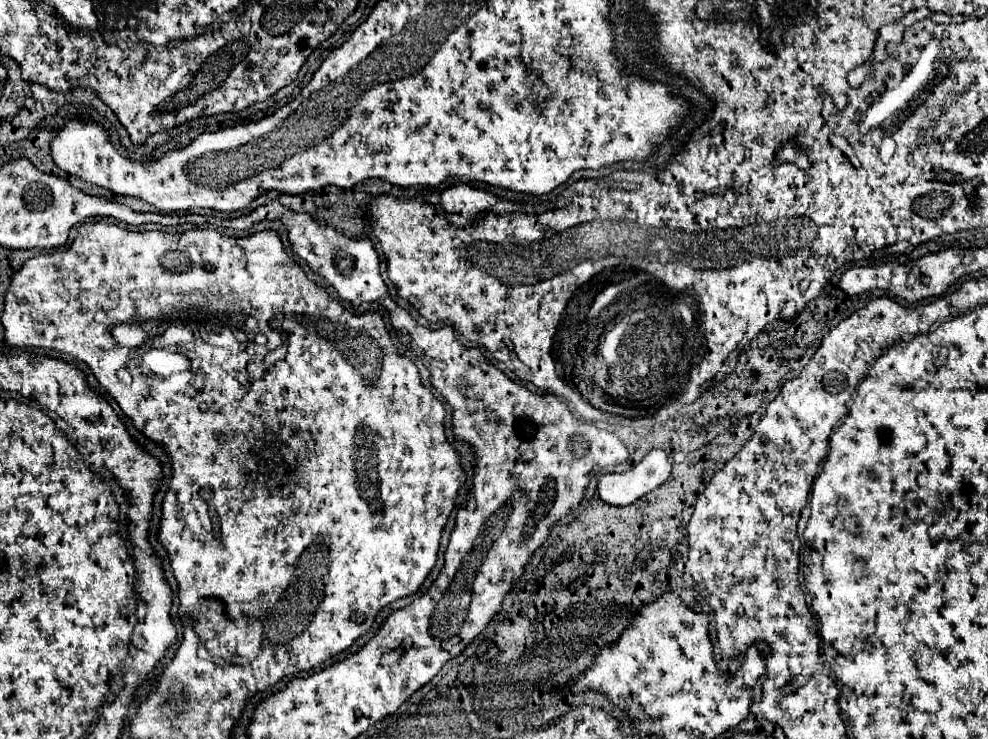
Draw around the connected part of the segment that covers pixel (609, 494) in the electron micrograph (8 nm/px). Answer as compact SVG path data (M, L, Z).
M653 448L629 472L603 474L597 484L599 498L613 506L633 504L637 498L659 488L671 474L671 462L663 450Z

